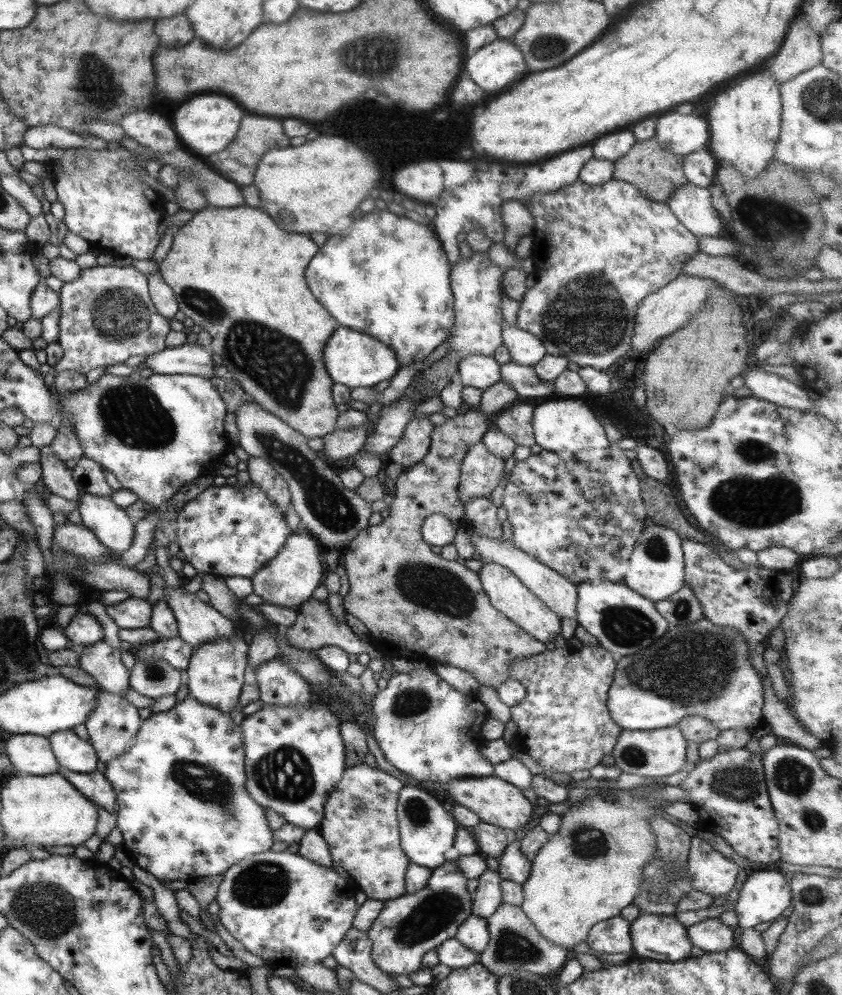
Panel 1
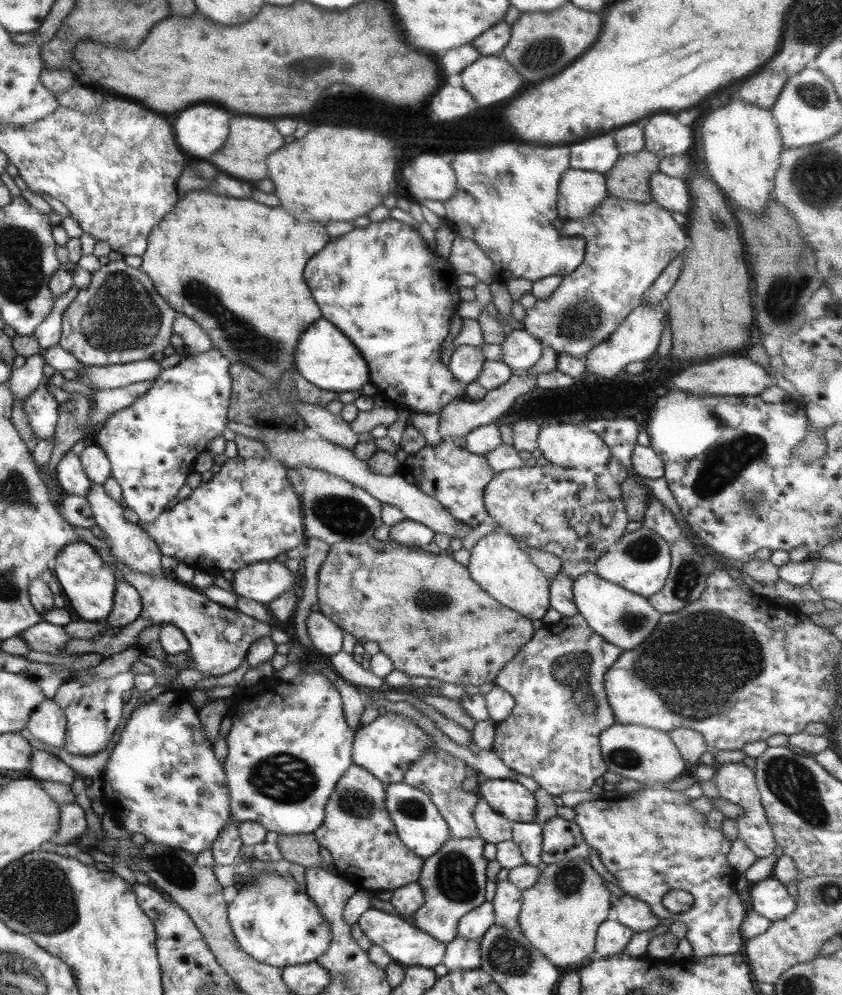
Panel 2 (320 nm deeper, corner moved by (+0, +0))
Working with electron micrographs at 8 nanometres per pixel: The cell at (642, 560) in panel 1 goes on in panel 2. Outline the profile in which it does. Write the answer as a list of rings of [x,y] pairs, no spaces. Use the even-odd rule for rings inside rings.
[[[648,528],[623,533],[615,546],[599,555],[594,564],[599,578],[648,599],[661,590],[670,567],[670,544]]]

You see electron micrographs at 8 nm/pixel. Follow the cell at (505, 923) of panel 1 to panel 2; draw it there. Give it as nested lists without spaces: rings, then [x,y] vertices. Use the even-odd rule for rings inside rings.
[[[508,880],[495,882],[495,892],[492,898],[495,926],[505,930],[518,928],[518,912],[520,909],[522,890]]]

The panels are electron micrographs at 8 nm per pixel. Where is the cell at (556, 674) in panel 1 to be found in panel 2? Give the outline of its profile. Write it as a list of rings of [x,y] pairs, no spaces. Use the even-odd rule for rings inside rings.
[[[579,613],[572,614],[568,617],[562,616],[556,623],[545,623],[541,628],[534,630],[529,642],[519,648],[519,653],[517,653],[511,661],[503,665],[503,668],[499,670],[499,673],[495,676],[495,680],[493,680],[493,684],[507,692],[514,698],[515,702],[509,717],[497,723],[495,726],[492,751],[497,755],[497,758],[510,770],[515,770],[515,772],[519,772],[519,774],[533,779],[533,781],[535,781],[540,788],[543,788],[551,797],[559,797],[563,792],[571,792],[571,790],[575,790],[575,792],[589,792],[594,781],[607,771],[603,758],[601,758],[598,743],[599,734],[605,730],[605,727],[613,725],[616,720],[609,707],[605,690],[603,690],[603,676],[620,655],[621,649],[603,641],[603,638],[586,623],[586,620]]]

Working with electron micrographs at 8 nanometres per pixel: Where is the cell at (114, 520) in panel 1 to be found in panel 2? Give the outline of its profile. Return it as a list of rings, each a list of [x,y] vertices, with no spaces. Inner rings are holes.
[[[70,449],[63,452],[59,462],[55,465],[54,472],[53,480],[62,495],[71,494],[86,498],[90,480],[83,472],[78,456],[73,454]]]

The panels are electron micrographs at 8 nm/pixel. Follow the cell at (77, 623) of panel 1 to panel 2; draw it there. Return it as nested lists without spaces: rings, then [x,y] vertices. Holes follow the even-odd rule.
[[[85,541],[70,542],[62,546],[56,554],[51,574],[61,586],[69,606],[80,619],[97,622],[103,620],[111,610],[115,576],[111,568],[97,555],[95,549]]]

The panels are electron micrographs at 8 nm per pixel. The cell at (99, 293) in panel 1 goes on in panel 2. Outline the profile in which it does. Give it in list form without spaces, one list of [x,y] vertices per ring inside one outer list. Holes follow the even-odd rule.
[[[123,260],[108,261],[91,272],[89,286],[78,290],[75,299],[63,310],[58,344],[83,365],[147,360],[169,344],[175,314],[137,267],[125,265]]]

